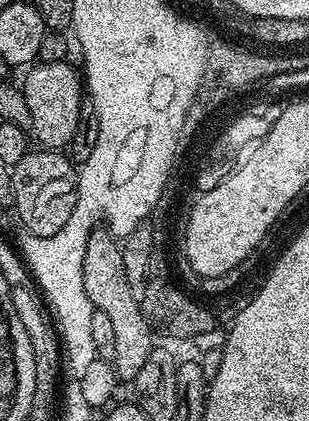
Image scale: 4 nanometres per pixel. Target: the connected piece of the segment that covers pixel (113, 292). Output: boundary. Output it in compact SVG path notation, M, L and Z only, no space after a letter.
M102 232L91 233L86 244L84 291L90 296L90 302L95 309L108 314L108 320L112 322L112 328L116 334L116 355L112 362L114 371L118 374L119 382L130 383L133 382L136 371L140 371L140 367L144 367L150 350L155 348L155 334L152 332L149 319L141 314L140 307L136 305L135 296L132 295L128 276L125 274L128 261L124 256L123 246L109 232Z

